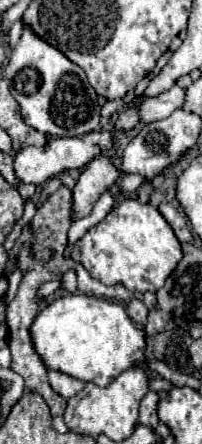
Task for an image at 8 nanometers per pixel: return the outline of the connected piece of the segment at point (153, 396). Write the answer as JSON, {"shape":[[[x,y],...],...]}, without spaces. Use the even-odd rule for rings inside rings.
{"shape":[[[147,392],[147,394],[145,394],[145,398],[141,400],[137,424],[157,428],[157,424],[159,424],[159,418],[157,418],[157,402],[159,402],[157,392]]]}

